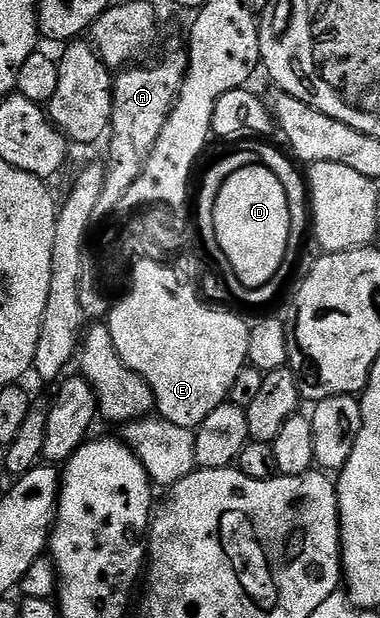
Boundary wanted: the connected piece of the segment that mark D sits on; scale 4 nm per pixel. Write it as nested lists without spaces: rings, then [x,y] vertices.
[[[263,163],[247,165],[225,179],[213,206],[213,229],[214,225],[222,260],[230,272],[231,269],[235,272],[234,280],[238,284],[261,288],[280,276],[288,253],[290,211],[282,181],[267,166]]]

